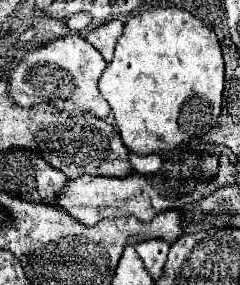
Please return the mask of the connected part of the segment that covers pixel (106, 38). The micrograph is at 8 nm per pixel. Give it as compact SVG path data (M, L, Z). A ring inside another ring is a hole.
M112 20L112 22L102 24L102 26L98 26L98 28L94 28L94 30L90 30L90 32L86 34L86 40L88 40L96 50L100 50L100 54L102 54L102 58L104 58L106 62L110 62L112 56L114 56L114 44L116 44L118 36L122 34L122 26L124 26L124 24L122 24L120 20Z

